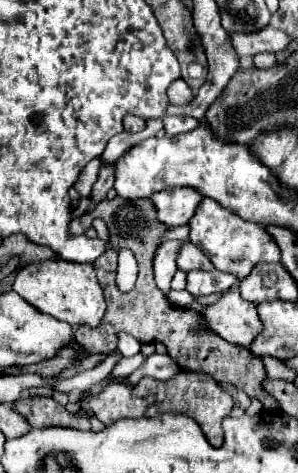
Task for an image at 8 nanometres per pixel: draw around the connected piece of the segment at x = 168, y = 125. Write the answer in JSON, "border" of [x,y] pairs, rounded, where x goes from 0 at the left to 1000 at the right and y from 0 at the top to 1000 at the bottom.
{"border":[[[560,245],[554,254],[554,279],[567,288],[587,288],[587,283],[607,283],[607,279],[634,279],[648,275],[668,258],[641,245]]]}

